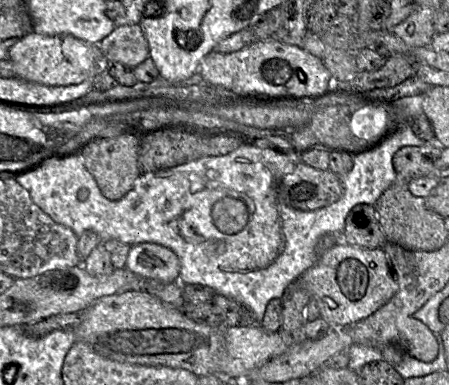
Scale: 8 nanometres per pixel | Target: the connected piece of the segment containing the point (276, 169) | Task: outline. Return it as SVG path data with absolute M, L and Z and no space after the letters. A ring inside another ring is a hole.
M407 122L399 133L380 148L354 157L352 170L340 176L342 197L314 211L294 209L279 199L281 179L293 172L298 159L278 154L268 147L240 145L223 156L202 156L172 168L141 173L132 189L119 200L109 200L102 194L95 178L86 169L82 155L51 160L39 169L17 177L16 182L29 191L34 203L56 223L69 227L78 237L84 231L91 230L100 236L101 243L117 239L130 245L150 242L171 249L180 260L181 284L201 284L213 288L217 294L249 307L261 325L269 301L281 299L286 288L318 261L316 244L319 238L332 233L341 239L349 211L360 203L374 206L383 192L399 181L392 161L394 154L402 147L423 146L426 143L414 134ZM81 188L89 190L89 196L84 201L78 198Z

